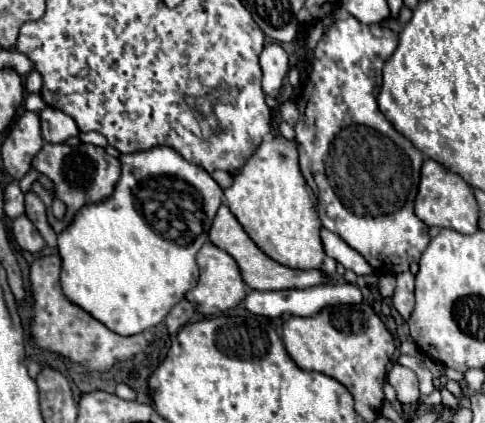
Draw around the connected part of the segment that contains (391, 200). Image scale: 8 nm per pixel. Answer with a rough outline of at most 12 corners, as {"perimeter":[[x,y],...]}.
{"perimeter":[[396,19],[314,49],[320,221],[378,275],[430,241],[422,153],[376,103]]}

